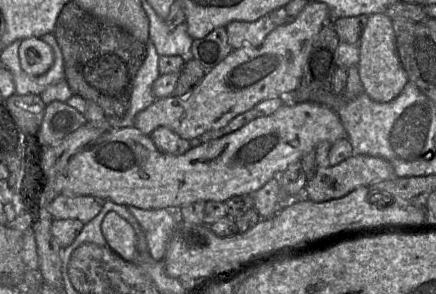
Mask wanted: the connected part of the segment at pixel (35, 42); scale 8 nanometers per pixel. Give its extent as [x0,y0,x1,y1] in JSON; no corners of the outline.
[19,37,53,76]

